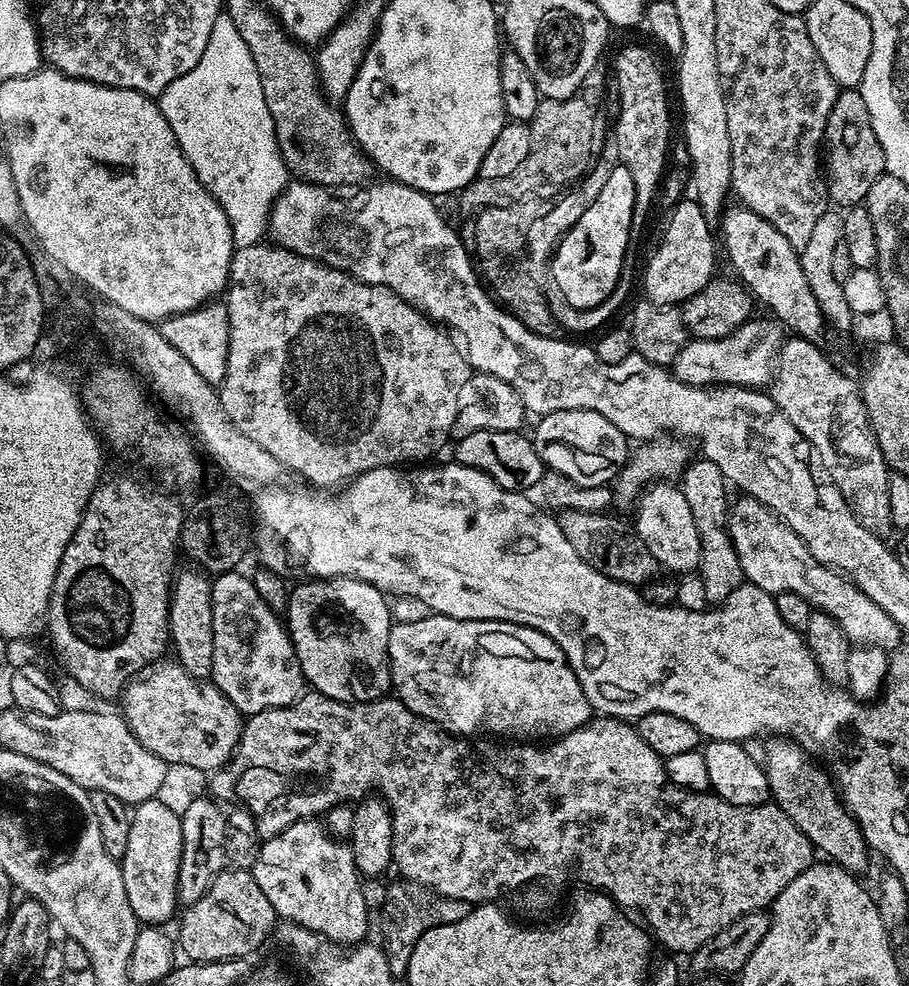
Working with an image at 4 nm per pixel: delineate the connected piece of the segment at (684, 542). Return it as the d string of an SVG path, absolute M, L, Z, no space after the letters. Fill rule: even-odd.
M653 482L640 493L635 505L636 524L634 520L634 531L639 536L641 542L654 554L661 569L669 568L672 572L692 572L695 573L700 566L700 555L702 546L698 538L698 526L694 526L694 514L690 514L690 506L686 498L680 493L679 487L672 482Z

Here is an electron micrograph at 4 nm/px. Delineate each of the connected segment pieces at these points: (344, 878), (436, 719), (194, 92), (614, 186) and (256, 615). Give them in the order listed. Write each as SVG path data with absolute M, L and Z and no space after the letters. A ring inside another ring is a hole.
M319 819L296 820L276 836L269 836L255 853L250 864L252 877L262 886L262 894L270 898L277 917L281 921L297 924L311 932L317 932L333 944L355 946L365 939L368 932L370 910L366 906L364 884L360 872L354 866L354 854L345 841L336 839Z
M435 614L422 618L422 622L393 624L388 635L388 666L392 673L392 688L401 702L414 714L426 718L431 724L436 724L454 736L472 738L477 735L475 732L489 732L492 735L489 737L492 738L536 738L532 736L544 736L547 732L556 732L552 734L561 737L568 732L578 730L594 716L593 706L584 693L584 685L578 682L562 650L549 636L533 628L527 628L525 624L511 624L505 620L459 620Z
M227 14L216 17L214 30L210 30L210 38L206 42L206 50L202 50L202 58L198 58L198 66L194 66L194 70L182 74L182 78L178 78L174 82L170 82L170 86L166 86L166 90L160 93L158 97L158 107L160 115L166 118L169 132L174 134L176 147L184 151L185 161L192 167L192 173L196 175L196 181L200 183L202 188L207 190L209 196L215 198L218 206L222 206L224 218L230 222L233 245L236 248L245 248L246 246L261 243L266 236L268 218L272 214L274 202L290 183L290 173L288 167L284 165L284 159L280 157L276 131L274 130L274 120L270 118L270 109L266 107L266 94L262 94L262 78L258 78L258 66L254 66L250 46L246 46L242 34L238 34L238 26L234 26L234 22Z
M622 166L612 169L605 186L592 205L587 206L555 247L550 260L552 280L564 295L564 304L570 308L584 309L598 306L616 289L620 273L625 271L624 251L628 248L628 235L634 221L634 178Z
M235 570L212 580L214 666L210 679L241 714L251 714L294 703L305 691L306 681L281 617L258 598L251 579L239 574Z

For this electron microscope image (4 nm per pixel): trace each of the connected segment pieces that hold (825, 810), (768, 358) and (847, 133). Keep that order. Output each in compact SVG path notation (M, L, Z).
M772 738L769 739L768 749L762 755L762 763L765 772L768 774L768 790L771 799L786 813L790 822L806 834L806 838L812 843L813 849L817 853L825 852L827 859L846 869L853 874L861 874L868 868L868 856L870 849L867 842L864 841L863 834L860 833L860 827L856 820L848 813L844 806L844 801L840 799L837 785L830 779L829 773L823 767L820 768L811 760L813 757L797 741L791 738Z
M753 318L731 336L721 340L689 339L680 353L672 359L672 375L682 382L693 384L695 388L735 386L760 390L771 385L776 370L776 358L786 339L786 332L775 319L767 319Z
M845 88L837 91L830 118L826 122L822 148L826 153L829 201L840 210L864 204L870 194L870 186L874 186L879 176L885 175L886 169L882 146L870 122L870 110L866 110L866 102L859 90Z

